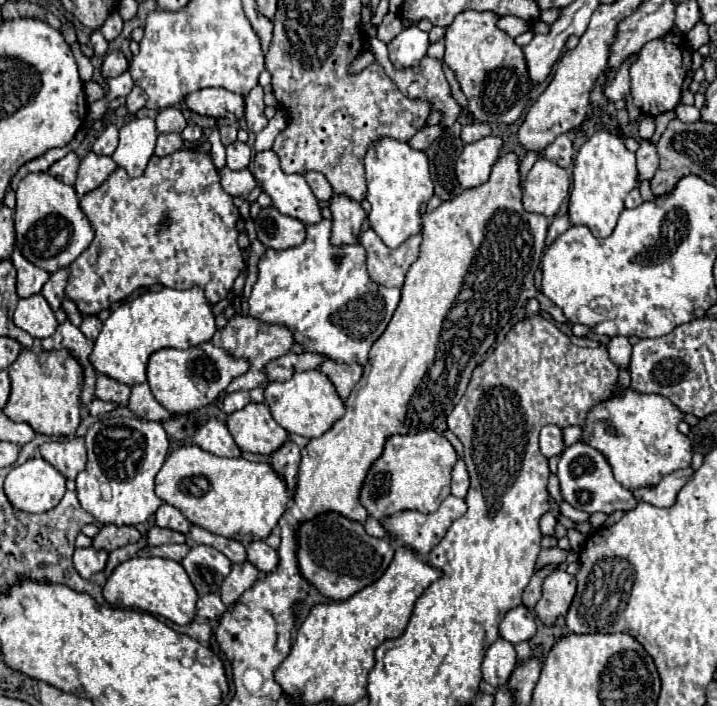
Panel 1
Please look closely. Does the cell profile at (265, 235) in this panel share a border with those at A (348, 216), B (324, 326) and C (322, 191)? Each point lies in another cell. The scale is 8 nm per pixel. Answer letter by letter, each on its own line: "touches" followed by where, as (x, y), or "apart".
A: apart
B: touches (291, 247)
C: apart

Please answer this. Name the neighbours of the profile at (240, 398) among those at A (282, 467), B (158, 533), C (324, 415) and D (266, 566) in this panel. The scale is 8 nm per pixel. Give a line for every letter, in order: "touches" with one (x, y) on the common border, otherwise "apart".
A: apart
B: apart
C: touches (263, 394)
D: apart

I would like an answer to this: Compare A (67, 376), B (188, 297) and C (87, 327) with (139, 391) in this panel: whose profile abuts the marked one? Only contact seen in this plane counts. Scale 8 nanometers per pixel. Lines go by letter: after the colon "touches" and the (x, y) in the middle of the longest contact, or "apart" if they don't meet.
A: apart
B: touches (138, 383)
C: apart

